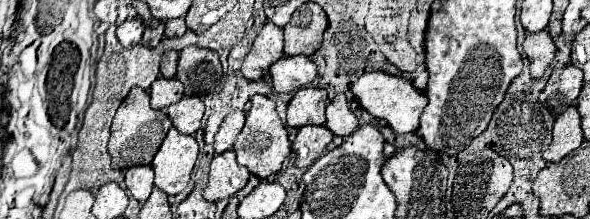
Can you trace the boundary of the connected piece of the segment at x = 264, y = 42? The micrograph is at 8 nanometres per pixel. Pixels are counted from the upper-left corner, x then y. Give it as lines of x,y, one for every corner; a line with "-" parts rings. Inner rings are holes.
267,22
257,34
249,54
243,60
241,72
247,80
261,80
273,62
283,56
283,30

